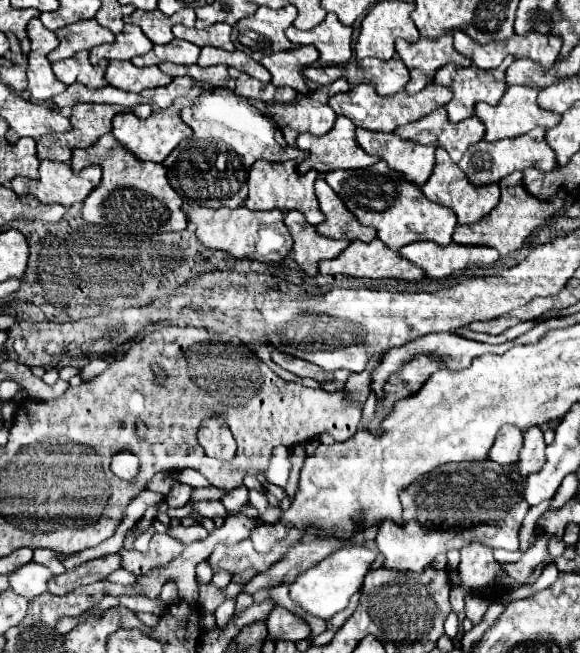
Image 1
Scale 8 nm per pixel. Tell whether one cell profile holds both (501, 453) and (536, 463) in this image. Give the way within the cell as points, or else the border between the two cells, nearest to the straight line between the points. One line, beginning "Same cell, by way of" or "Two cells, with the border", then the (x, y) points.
Two cells, with the border (517, 464), (519, 453), (521, 452), (522, 444), (524, 441), (522, 432)

